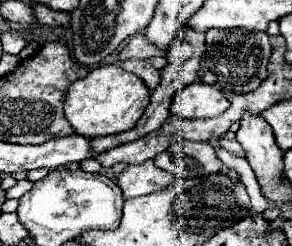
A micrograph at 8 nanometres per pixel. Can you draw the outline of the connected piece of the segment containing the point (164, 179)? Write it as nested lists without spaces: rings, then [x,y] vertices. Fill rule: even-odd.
[[[147,160],[143,164],[127,166],[119,178],[119,188],[123,190],[125,198],[133,196],[143,196],[143,194],[153,194],[157,190],[163,190],[173,182],[173,176],[167,170],[161,170],[153,164],[153,160]]]

